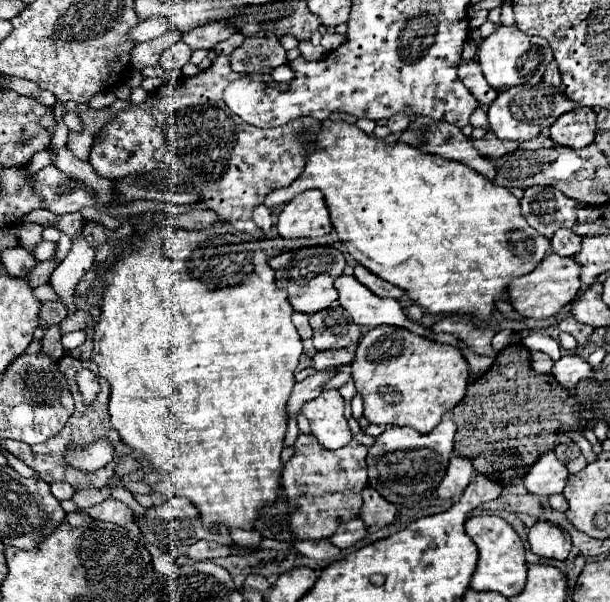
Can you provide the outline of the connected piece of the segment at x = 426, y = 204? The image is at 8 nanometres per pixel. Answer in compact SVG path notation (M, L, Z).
M323 121L323 131L317 135L317 149L309 155L305 164L305 169L287 189L277 189L273 193L267 195L265 205L267 207L275 207L281 203L291 201L295 195L299 195L305 189L321 189L331 213L331 223L339 235L339 239L347 245L347 251L369 271L373 271L375 275L379 275L381 279L401 287L407 291L409 299L415 301L419 307L423 307L425 311L429 311L431 315L451 315L451 313L459 313L459 315L473 315L479 321L491 321L493 313L495 313L495 299L499 295L505 295L509 289L509 283L521 275L531 273L547 255L549 251L549 239L539 235L533 227L529 227L529 223L525 221L525 217L521 215L519 209L519 199L505 187L497 187L493 185L489 179L485 179L483 175L479 175L477 171L469 169L467 165L461 165L459 161L449 161L443 157L435 157L429 153L421 153L415 147L409 147L405 143L391 143L385 145L381 141L377 141L375 137L359 131L355 125L349 125L345 121Z

